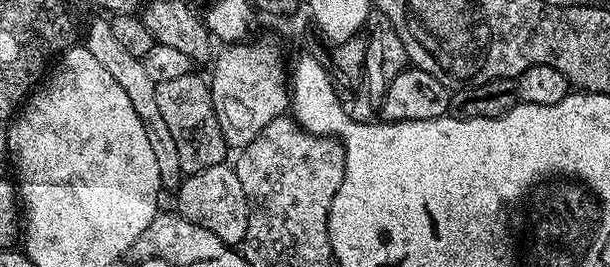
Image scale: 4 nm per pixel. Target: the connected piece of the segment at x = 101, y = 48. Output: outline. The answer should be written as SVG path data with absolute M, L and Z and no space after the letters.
M105 18L102 19L96 20L87 29L84 46L88 49L88 53L92 53L92 57L96 57L96 61L100 61L100 65L104 65L104 69L108 69L108 73L112 73L112 78L120 85L120 89L124 89L128 101L132 101L132 109L136 109L136 113L144 125L144 133L148 133L152 154L156 156L156 165L160 168L160 181L163 188L177 188L184 178L184 172L180 165L180 153L176 153L176 141L173 140L172 132L168 130L168 124L164 121L164 117L156 105L156 83L152 81L152 77L148 77L142 60L132 57L132 53L128 53L128 49L124 49L124 45L119 45L116 42L116 37L112 37L110 32L109 22Z

